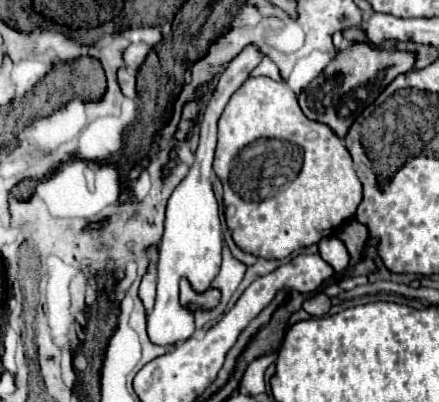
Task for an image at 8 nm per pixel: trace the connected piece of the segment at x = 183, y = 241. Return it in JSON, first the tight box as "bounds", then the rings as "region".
{"bounds":[148,45,262,345],"region":[[[246,45],[226,67],[226,71],[216,81],[214,91],[208,97],[208,103],[200,121],[200,143],[194,155],[194,165],[190,167],[186,179],[174,189],[166,207],[166,225],[164,235],[160,239],[158,251],[158,295],[152,313],[148,315],[148,337],[154,345],[176,345],[186,341],[194,333],[194,313],[184,309],[178,301],[178,281],[180,277],[190,279],[190,285],[198,291],[208,289],[216,273],[220,271],[222,259],[222,225],[218,217],[218,205],[212,193],[212,185],[208,181],[212,173],[214,149],[216,149],[216,123],[226,107],[230,95],[248,79],[250,71],[262,61],[262,51],[258,45]]]}

